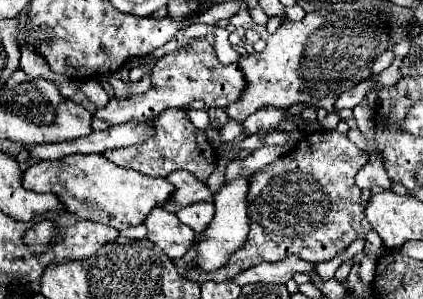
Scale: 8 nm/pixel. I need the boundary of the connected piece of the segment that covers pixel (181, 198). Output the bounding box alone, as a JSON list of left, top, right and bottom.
[163,170,213,214]

